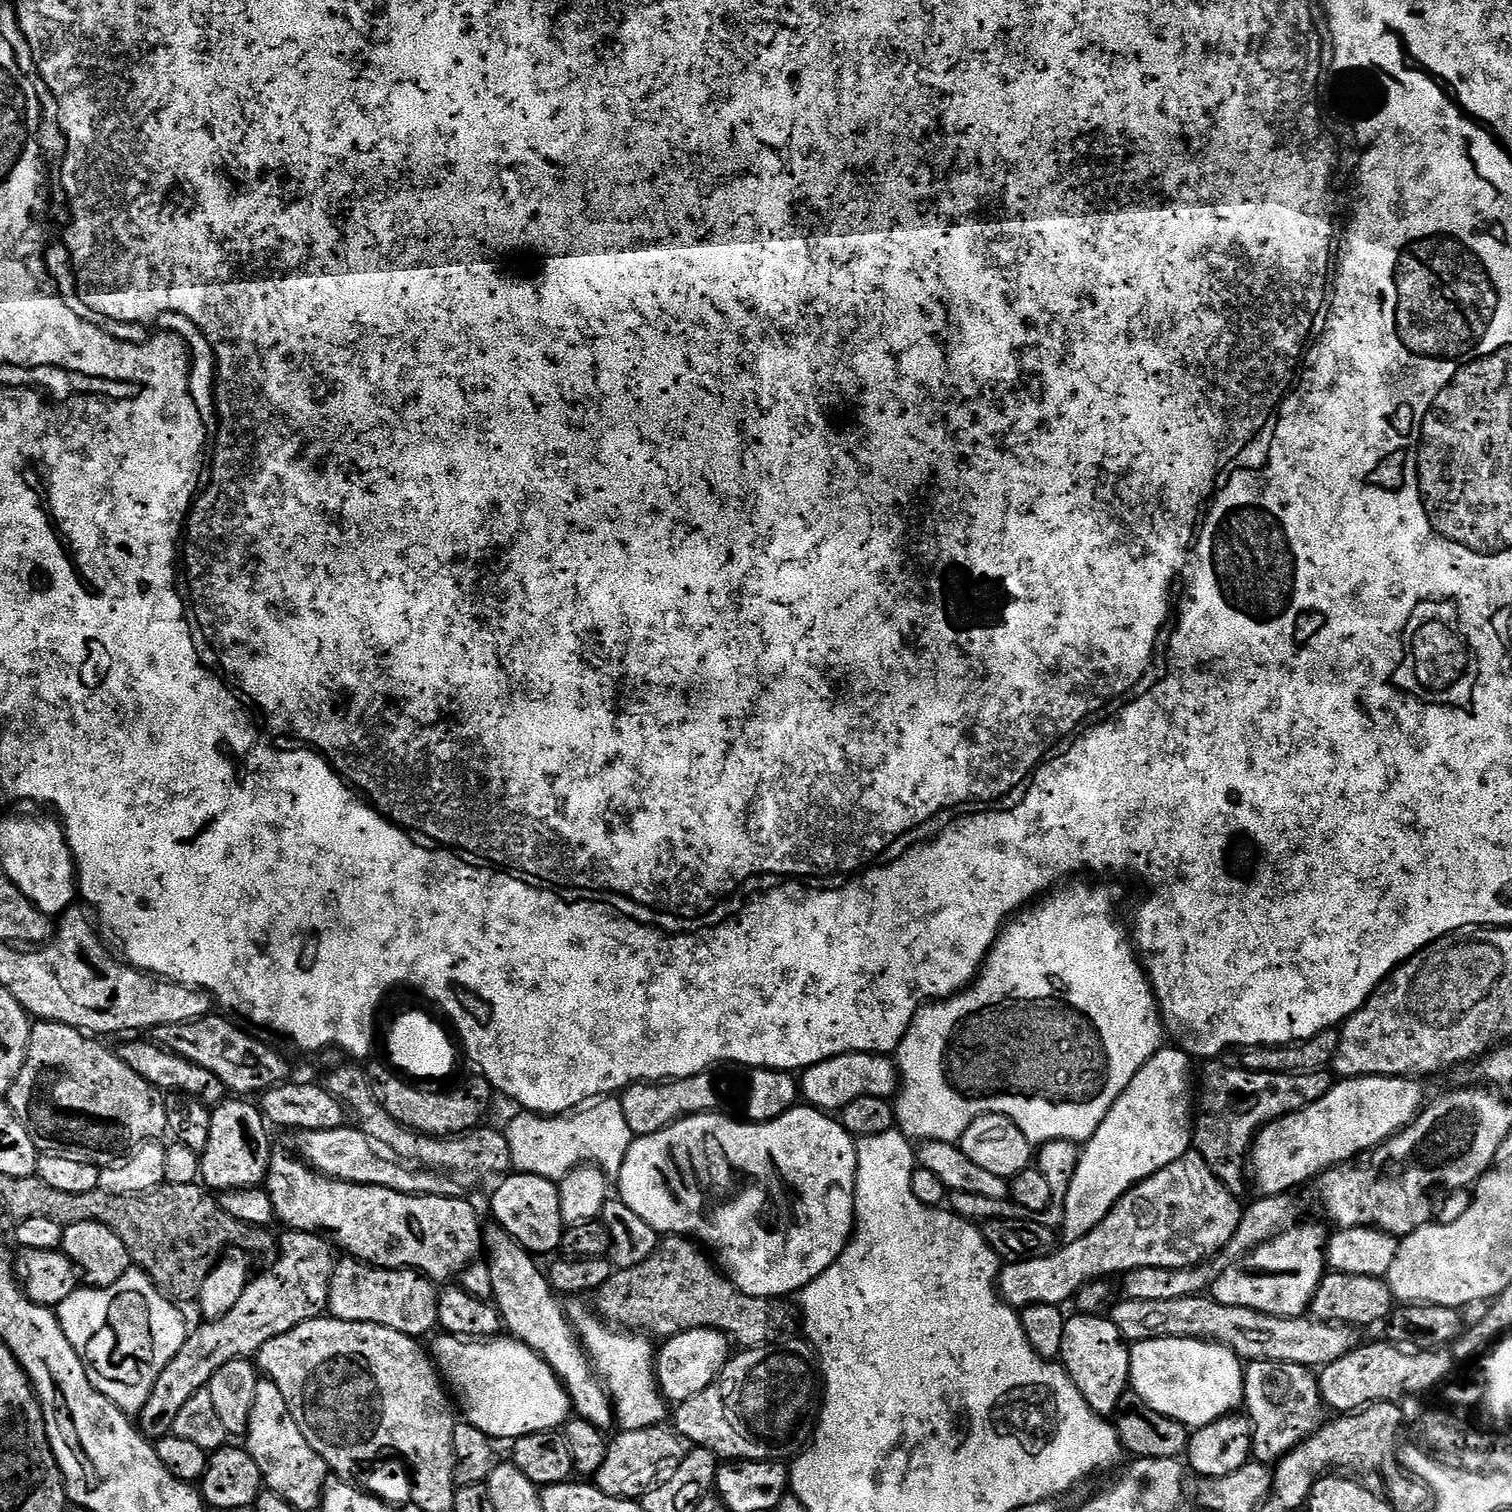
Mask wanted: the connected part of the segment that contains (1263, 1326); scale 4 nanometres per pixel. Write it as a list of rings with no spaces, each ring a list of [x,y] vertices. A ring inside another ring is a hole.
[[[1208,1294],[1170,1298],[1170,1302],[1142,1302],[1127,1298],[1118,1300],[1111,1305],[1110,1319],[1114,1326],[1118,1326],[1122,1338],[1129,1345],[1158,1338],[1207,1340],[1224,1344],[1244,1362],[1290,1362],[1320,1370],[1330,1362],[1338,1362],[1338,1358],[1345,1356],[1358,1344],[1357,1333],[1343,1324],[1323,1324],[1307,1315],[1271,1316],[1242,1306],[1222,1306]]]

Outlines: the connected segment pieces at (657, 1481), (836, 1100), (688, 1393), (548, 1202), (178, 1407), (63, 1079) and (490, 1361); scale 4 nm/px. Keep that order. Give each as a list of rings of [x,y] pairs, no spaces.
[[[671,1427],[620,1430],[617,1433],[616,1437],[608,1440],[606,1462],[598,1466],[594,1477],[596,1488],[602,1490],[602,1494],[619,1500],[639,1501],[652,1489],[670,1479],[678,1466],[682,1466],[686,1444]]]
[[[851,1052],[803,1069],[798,1083],[803,1099],[811,1107],[836,1114],[847,1104],[854,1102],[854,1098],[873,1096],[888,1100],[895,1097],[900,1086],[900,1078],[895,1063],[887,1055],[875,1052]]]
[[[699,1328],[689,1332],[679,1332],[676,1336],[667,1337],[661,1344],[664,1345],[661,1348],[659,1345],[658,1355],[654,1360],[654,1367],[660,1394],[668,1402],[689,1400],[694,1398],[694,1394],[702,1394],[702,1390],[706,1390],[706,1386],[710,1386],[718,1379],[720,1371],[727,1366],[730,1359],[730,1351],[728,1352],[729,1337],[713,1328]]]
[[[513,1171],[492,1192],[492,1217],[495,1223],[505,1228],[528,1252],[556,1252],[566,1231],[562,1218],[560,1190],[555,1180],[547,1180],[538,1174]]]
[[[288,1230],[283,1234],[285,1236],[281,1235],[278,1240],[279,1255],[275,1257],[277,1260],[261,1276],[253,1275],[249,1279],[246,1290],[242,1290],[242,1298],[238,1298],[238,1303],[225,1316],[201,1323],[201,1328],[193,1327],[182,1350],[178,1350],[178,1354],[170,1358],[162,1374],[158,1374],[158,1382],[154,1382],[154,1390],[150,1390],[150,1398],[146,1398],[146,1406],[142,1406],[142,1410],[138,1413],[138,1427],[149,1440],[155,1442],[161,1440],[163,1436],[172,1435],[172,1427],[178,1418],[178,1413],[182,1411],[182,1406],[186,1406],[186,1402],[190,1402],[194,1394],[205,1391],[210,1378],[214,1378],[214,1374],[218,1374],[218,1370],[222,1370],[226,1362],[255,1357],[256,1353],[262,1350],[262,1346],[270,1342],[270,1338],[278,1338],[278,1334],[286,1334],[286,1330],[294,1330],[294,1326],[302,1322],[319,1320],[325,1315],[330,1282],[338,1259],[337,1249],[331,1240],[321,1236],[319,1232]]]
[[[36,1022],[32,1024],[32,1033],[28,1039],[28,1053],[18,1078],[10,1086],[6,1102],[14,1110],[16,1117],[26,1126],[37,1153],[67,1154],[74,1158],[74,1162],[90,1162],[97,1166],[107,1166],[113,1162],[123,1161],[124,1157],[131,1156],[136,1149],[141,1148],[144,1144],[153,1143],[157,1138],[160,1138],[160,1135],[165,1135],[168,1132],[168,1115],[164,1105],[165,1093],[154,1086],[150,1086],[150,1082],[146,1082],[146,1078],[142,1078],[142,1074],[130,1070],[130,1066],[126,1062],[122,1062],[122,1058],[113,1049],[111,1052],[110,1049],[103,1048],[96,1040],[99,1039],[81,1032],[78,1028],[71,1028],[65,1024],[54,1024],[51,1022]]]
[[[440,1334],[430,1347],[443,1383],[454,1393],[462,1416],[464,1411],[463,1419],[496,1442],[515,1442],[519,1436],[559,1429],[573,1411],[564,1383],[530,1346],[515,1338],[504,1339],[467,1340]]]

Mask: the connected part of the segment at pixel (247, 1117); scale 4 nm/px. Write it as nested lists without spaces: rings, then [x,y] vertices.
[[[225,1099],[211,1111],[209,1141],[200,1156],[200,1178],[209,1189],[216,1192],[259,1187],[268,1176],[273,1153],[269,1125],[255,1103],[242,1100],[245,1099]]]

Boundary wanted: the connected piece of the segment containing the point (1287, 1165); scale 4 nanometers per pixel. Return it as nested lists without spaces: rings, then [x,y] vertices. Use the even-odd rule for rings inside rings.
[[[1354,1076],[1351,1078],[1341,1079],[1339,1082],[1333,1083],[1333,1086],[1329,1092],[1327,1092],[1322,1098],[1318,1098],[1318,1102],[1314,1102],[1308,1108],[1305,1108],[1302,1112],[1291,1112],[1288,1116],[1284,1116],[1281,1120],[1275,1120],[1270,1122],[1266,1127],[1260,1129],[1256,1133],[1256,1139],[1253,1143],[1250,1153],[1250,1168],[1256,1171],[1256,1184],[1261,1188],[1261,1193],[1264,1196],[1276,1196],[1284,1193],[1291,1193],[1294,1188],[1299,1184],[1307,1185],[1309,1182],[1316,1180],[1321,1173],[1327,1171],[1328,1168],[1334,1168],[1336,1165],[1346,1164],[1355,1161],[1356,1155],[1359,1152],[1371,1153],[1381,1145],[1387,1143],[1392,1136],[1396,1133],[1403,1131],[1407,1128],[1417,1116],[1420,1115],[1422,1109],[1425,1107],[1426,1099],[1424,1100],[1424,1092],[1419,1088],[1417,1081],[1412,1078],[1405,1078],[1403,1076]]]

